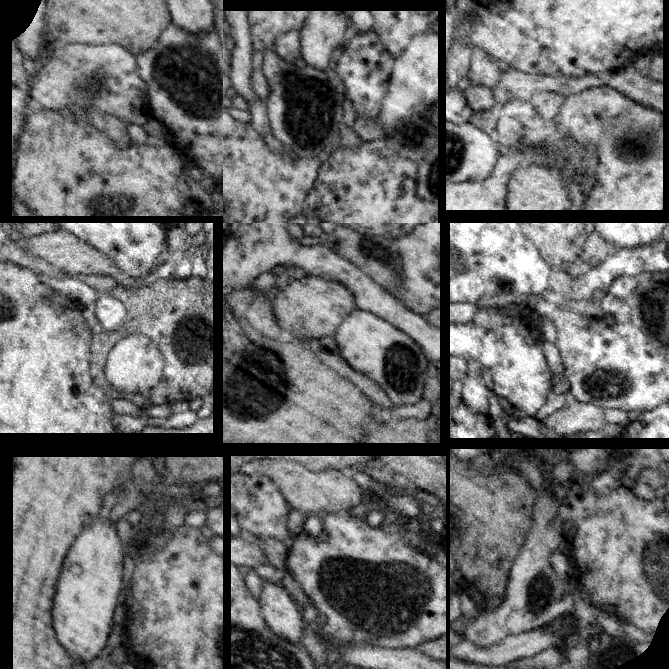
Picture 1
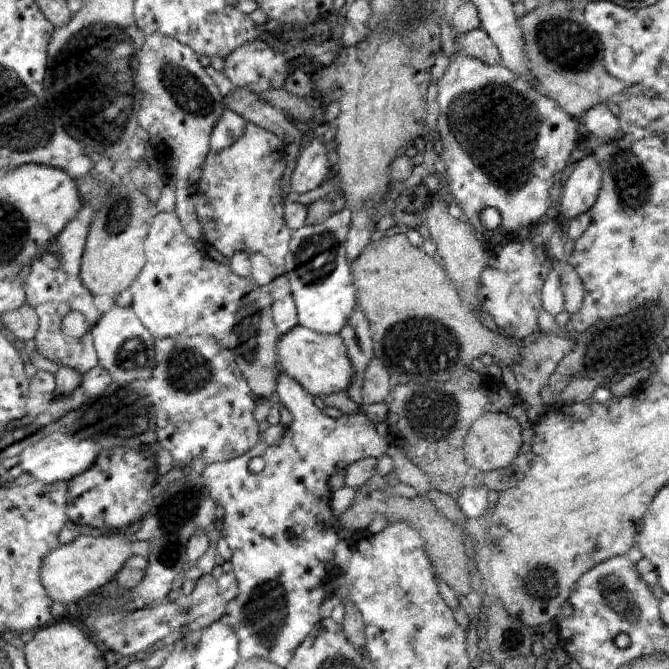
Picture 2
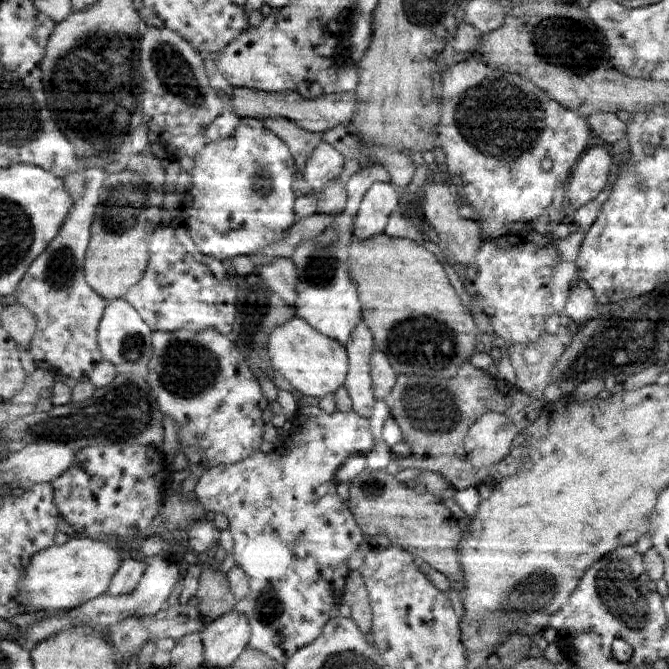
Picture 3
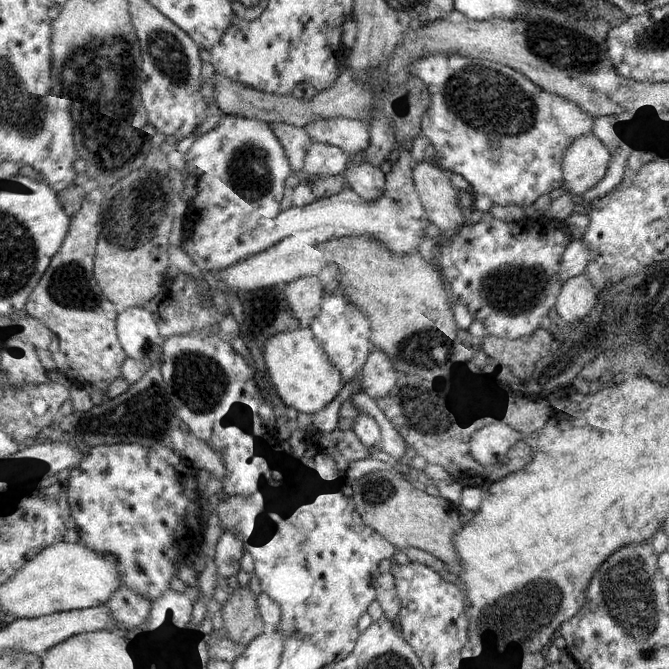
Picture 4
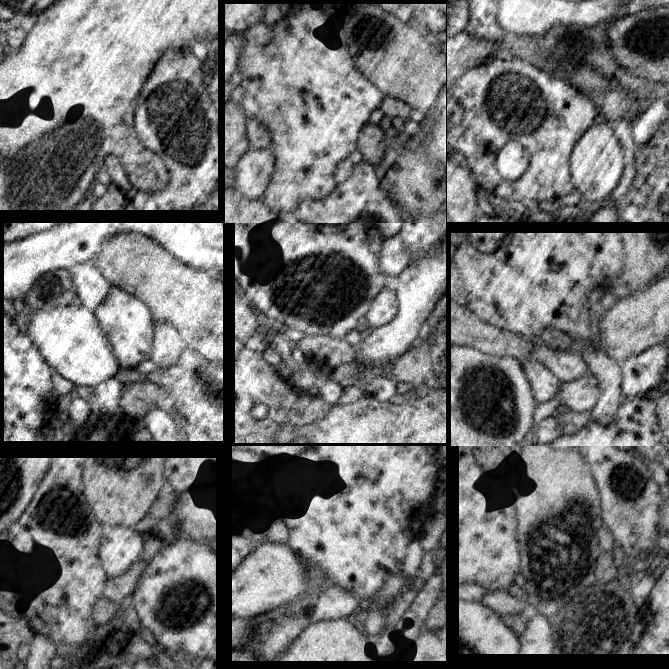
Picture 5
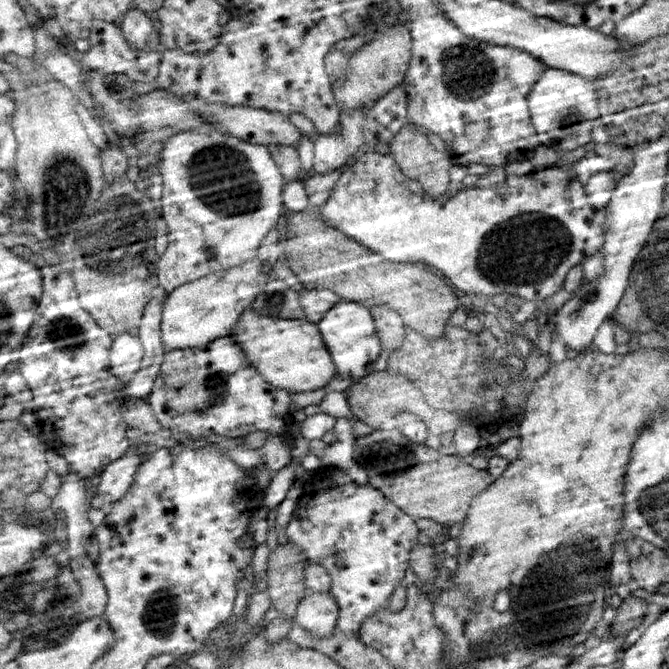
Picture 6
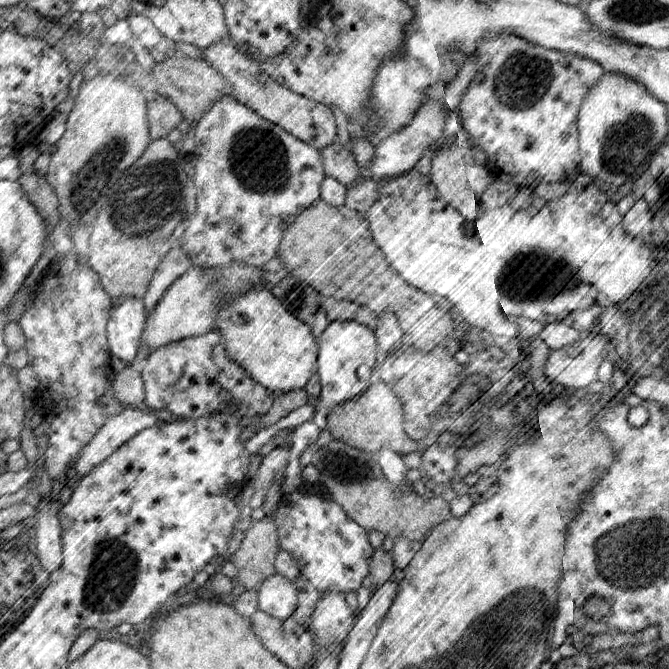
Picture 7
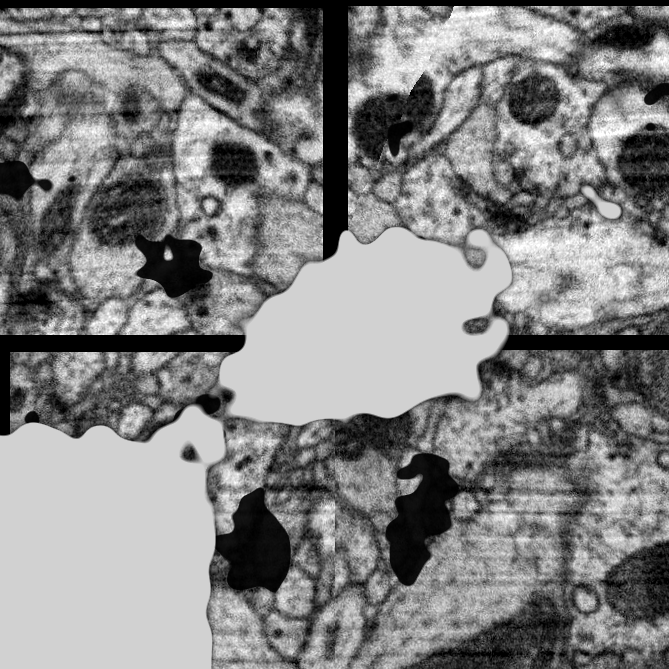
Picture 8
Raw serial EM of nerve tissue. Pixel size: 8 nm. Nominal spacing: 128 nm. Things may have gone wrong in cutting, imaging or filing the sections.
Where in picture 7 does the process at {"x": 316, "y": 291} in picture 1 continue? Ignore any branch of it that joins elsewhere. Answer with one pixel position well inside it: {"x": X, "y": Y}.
{"x": 278, "y": 350}

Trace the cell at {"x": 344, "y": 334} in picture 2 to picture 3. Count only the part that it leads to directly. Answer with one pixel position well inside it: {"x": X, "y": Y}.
{"x": 361, "y": 348}

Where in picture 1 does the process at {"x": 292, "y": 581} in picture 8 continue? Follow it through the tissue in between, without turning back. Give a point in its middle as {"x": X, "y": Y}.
{"x": 187, "y": 7}

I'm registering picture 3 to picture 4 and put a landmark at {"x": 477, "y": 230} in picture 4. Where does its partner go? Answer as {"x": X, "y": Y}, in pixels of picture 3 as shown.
{"x": 486, "y": 236}

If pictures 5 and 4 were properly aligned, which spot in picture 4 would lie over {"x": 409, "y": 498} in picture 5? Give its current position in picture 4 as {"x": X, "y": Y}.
{"x": 195, "y": 528}

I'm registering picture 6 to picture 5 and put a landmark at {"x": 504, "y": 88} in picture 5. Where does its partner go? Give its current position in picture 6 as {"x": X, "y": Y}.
{"x": 450, "y": 61}

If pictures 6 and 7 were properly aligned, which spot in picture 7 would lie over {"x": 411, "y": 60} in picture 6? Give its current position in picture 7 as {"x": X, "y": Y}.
{"x": 465, "y": 66}

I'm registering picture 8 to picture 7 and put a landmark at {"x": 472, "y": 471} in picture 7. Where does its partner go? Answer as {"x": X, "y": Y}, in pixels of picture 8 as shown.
{"x": 475, "y": 467}

